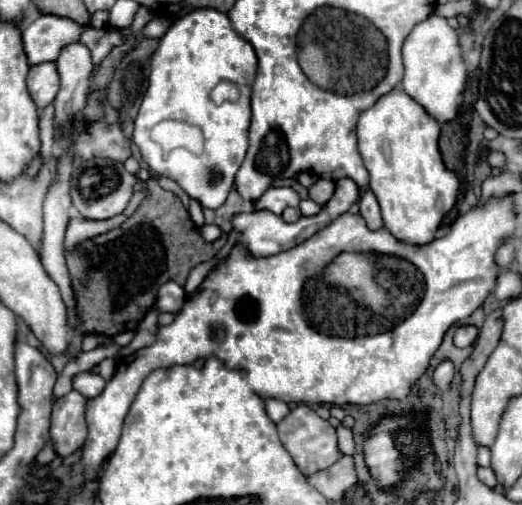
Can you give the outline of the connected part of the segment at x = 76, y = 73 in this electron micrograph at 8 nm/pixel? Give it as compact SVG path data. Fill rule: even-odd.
M75 41L61 49L55 65L61 77L61 89L53 101L55 123L57 127L67 127L69 119L81 111L81 107L85 107L93 63L89 49Z

